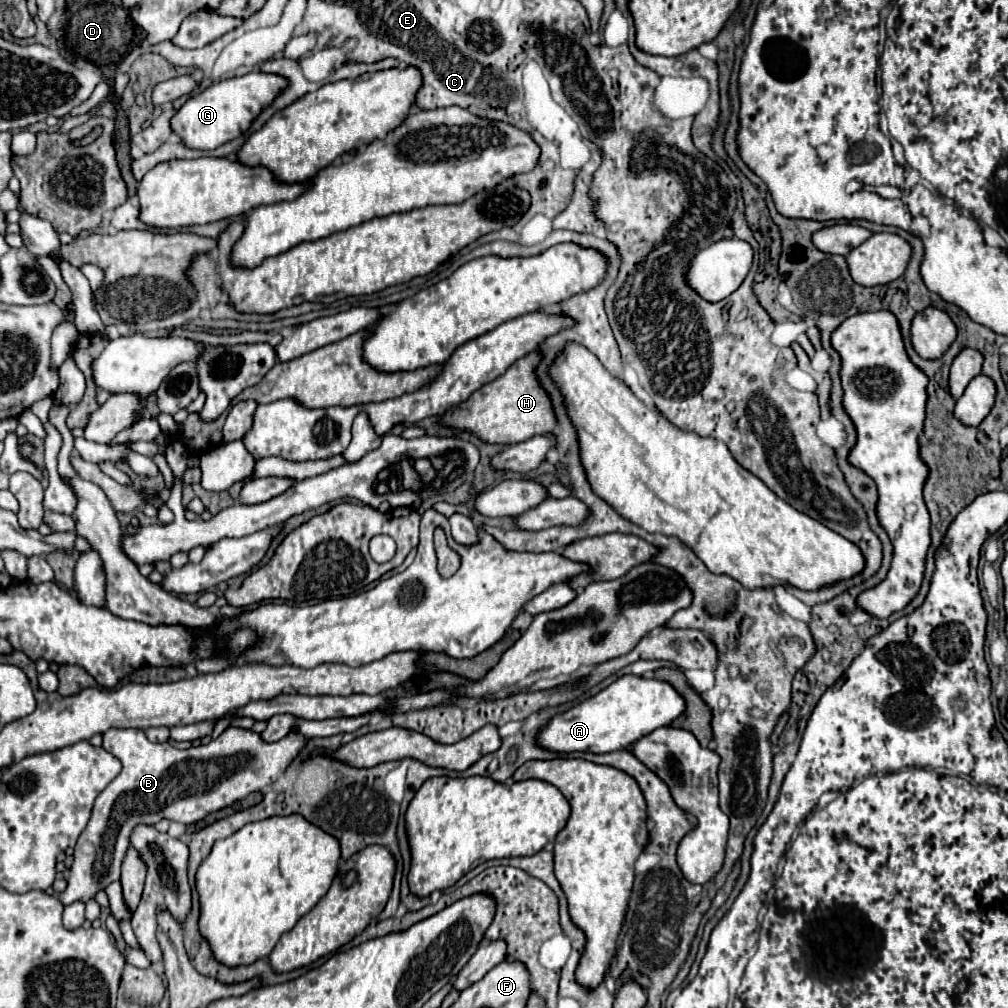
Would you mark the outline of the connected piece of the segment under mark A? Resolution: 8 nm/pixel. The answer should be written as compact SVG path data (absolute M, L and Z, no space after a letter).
M625 674L599 694L587 698L563 714L553 716L551 722L539 732L537 740L543 748L553 752L607 754L633 746L633 742L651 734L653 730L669 726L683 712L685 700L669 682Z

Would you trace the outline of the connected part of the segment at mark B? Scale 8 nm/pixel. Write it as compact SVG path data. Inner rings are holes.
M229 726L217 740L187 750L179 750L169 742L153 744L145 738L143 730L107 730L103 734L103 748L119 758L123 768L93 804L89 824L75 844L75 862L67 890L59 894L59 900L63 904L89 900L99 888L119 880L119 866L137 824L151 826L163 818L195 824L207 814L273 784L305 744L307 740L295 728L279 742L265 742L253 730Z

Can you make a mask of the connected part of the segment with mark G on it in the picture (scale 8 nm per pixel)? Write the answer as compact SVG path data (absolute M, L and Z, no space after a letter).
M249 72L241 78L215 82L201 94L191 96L181 106L181 110L171 120L171 128L183 138L187 146L199 150L213 150L245 134L253 124L253 120L287 88L287 84L289 84L287 78L265 72Z

